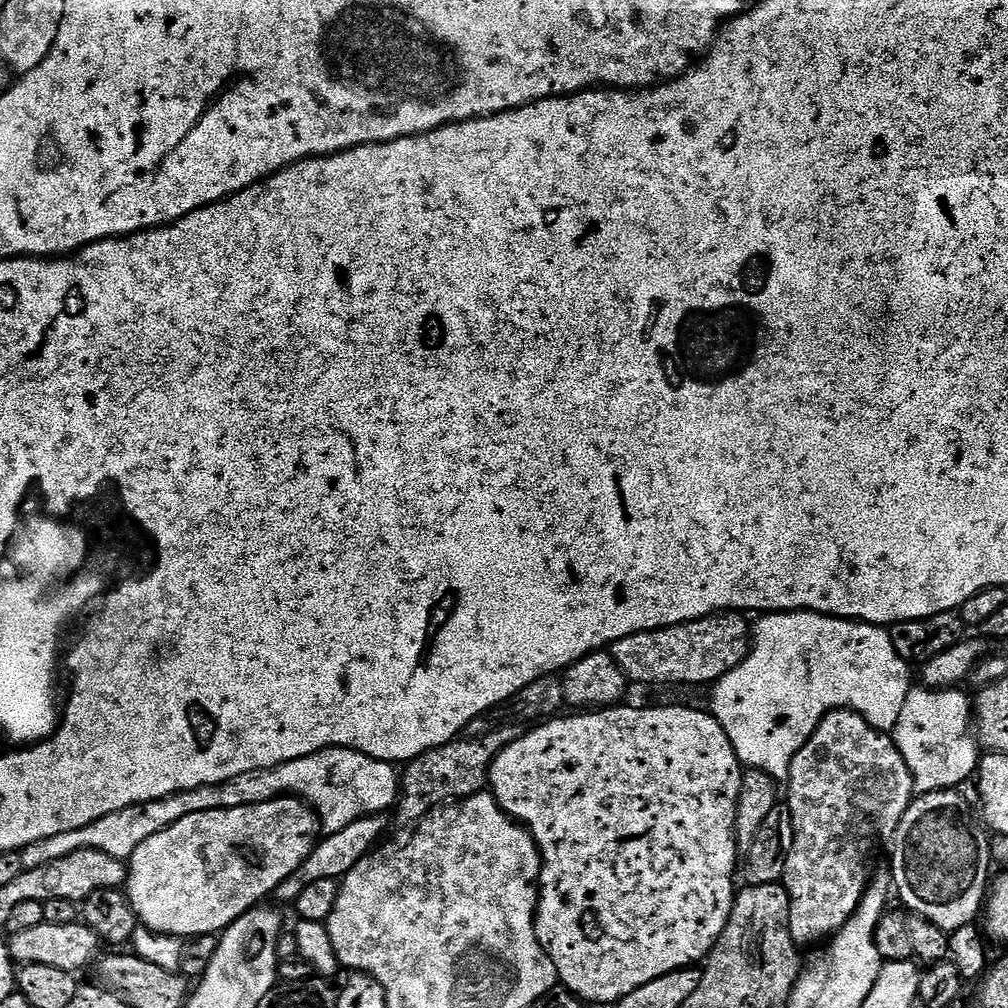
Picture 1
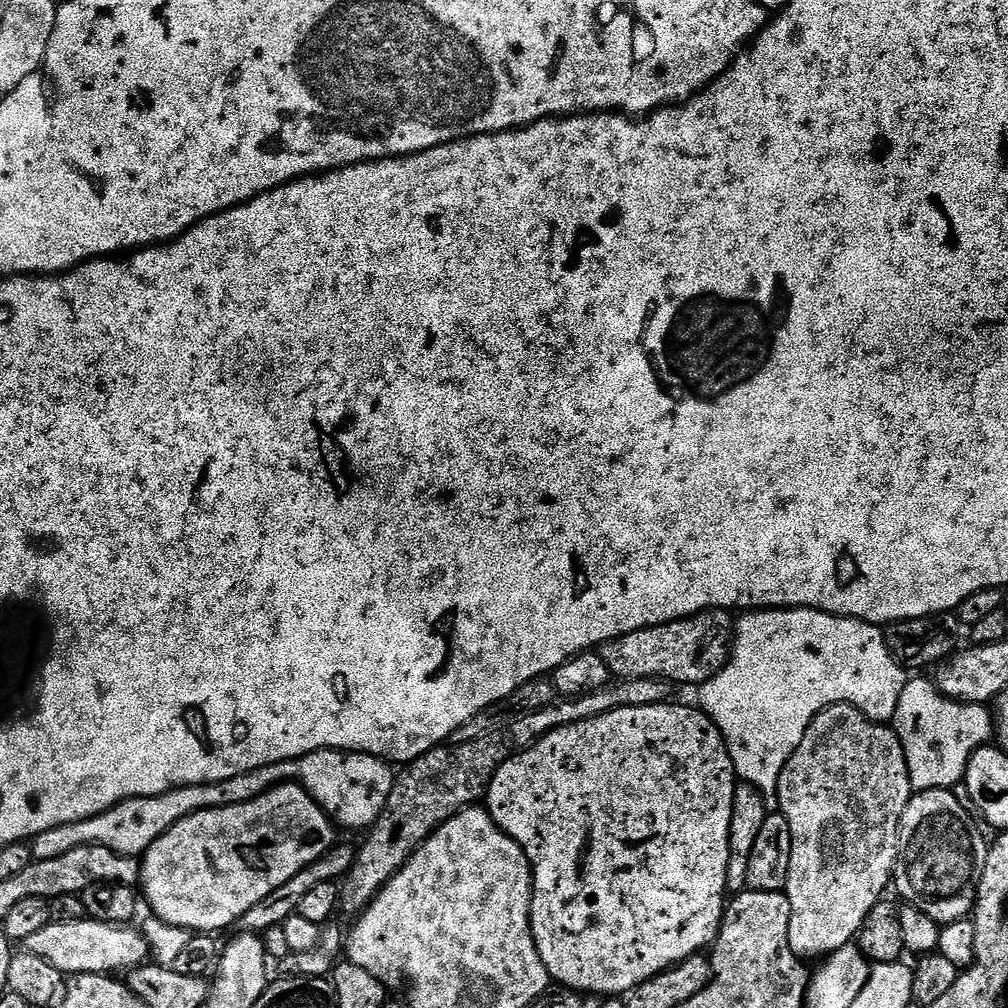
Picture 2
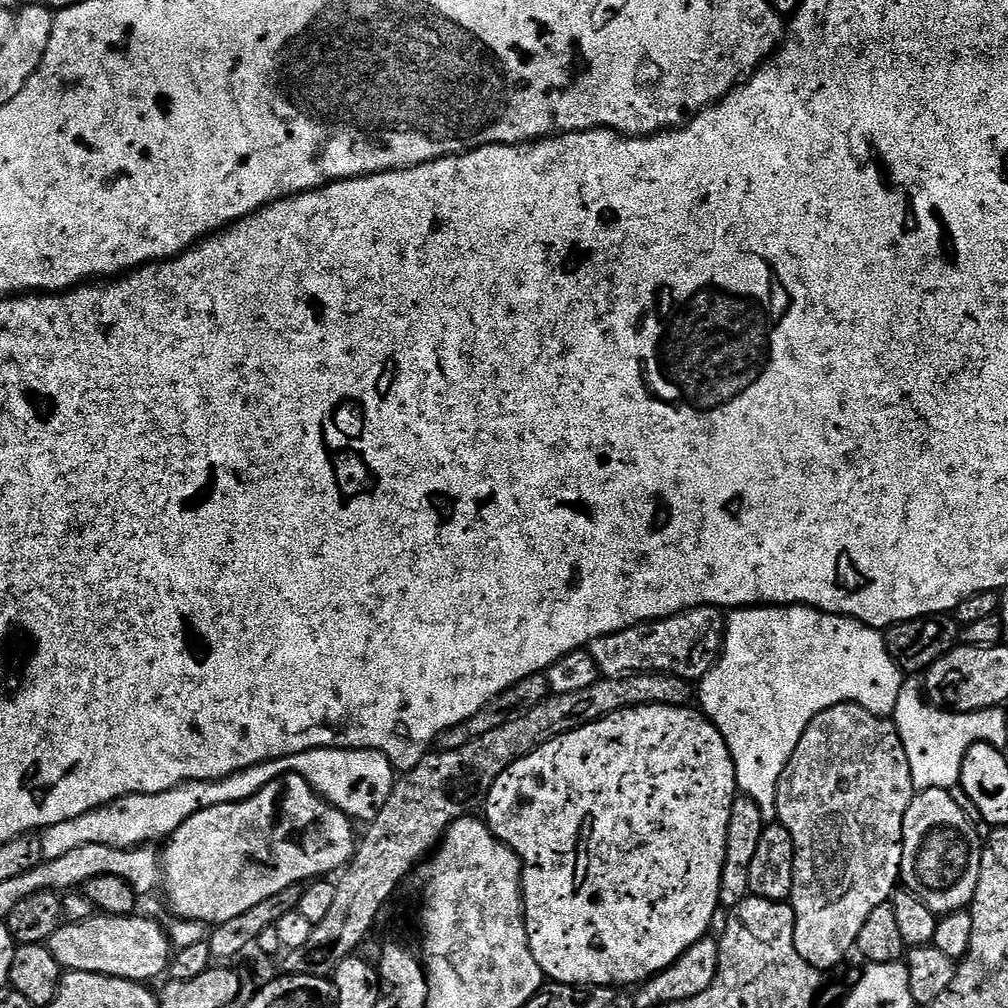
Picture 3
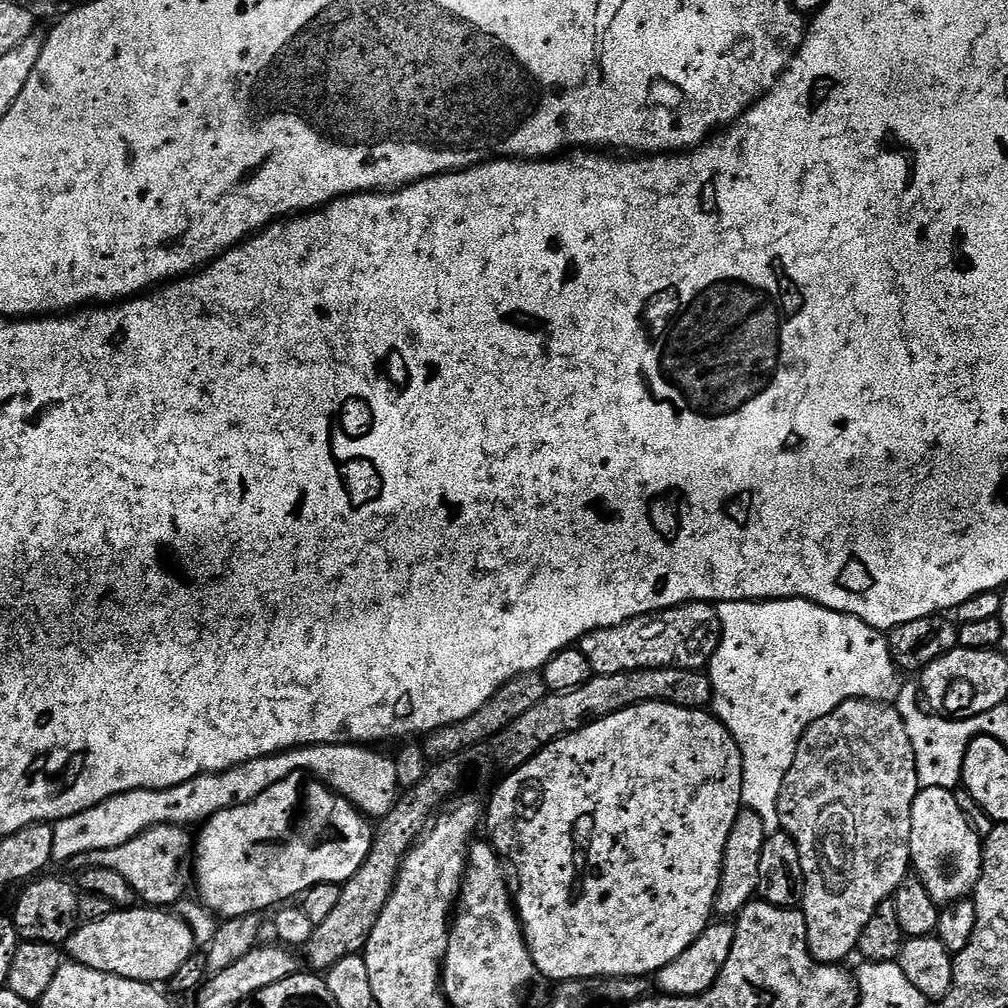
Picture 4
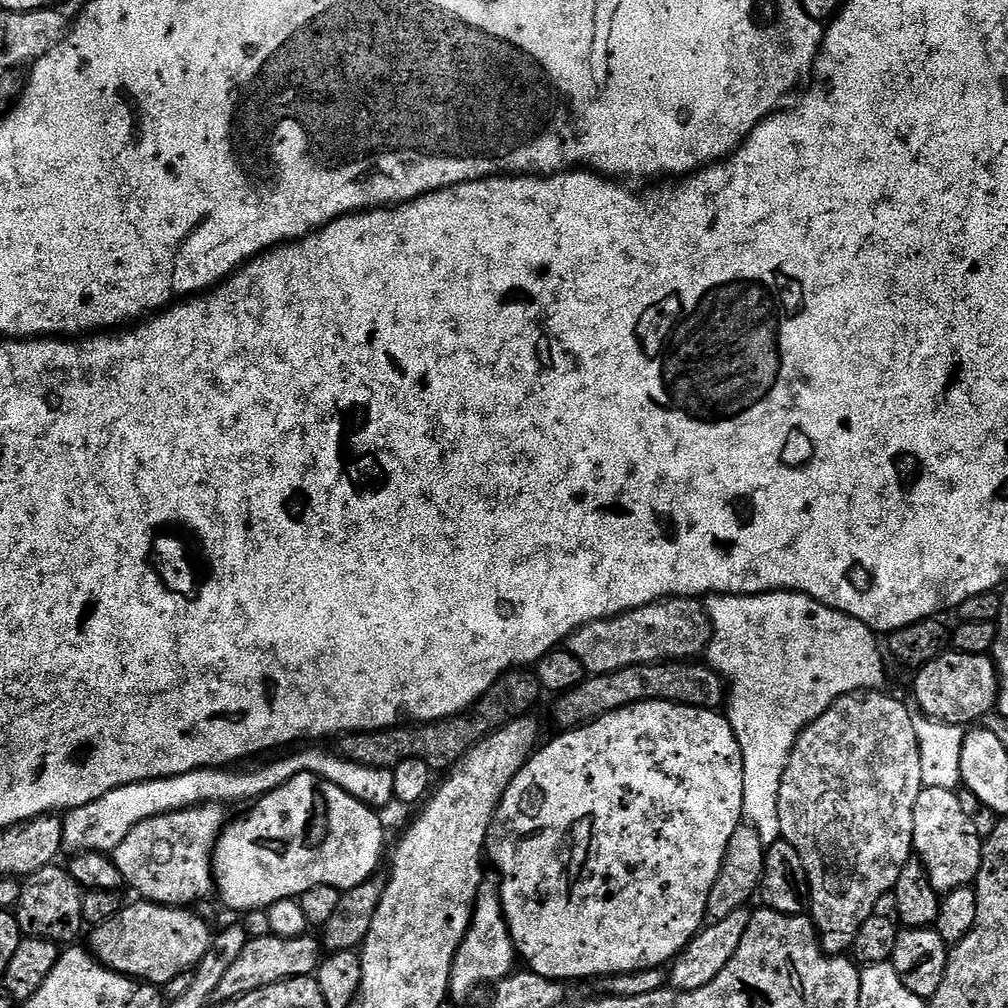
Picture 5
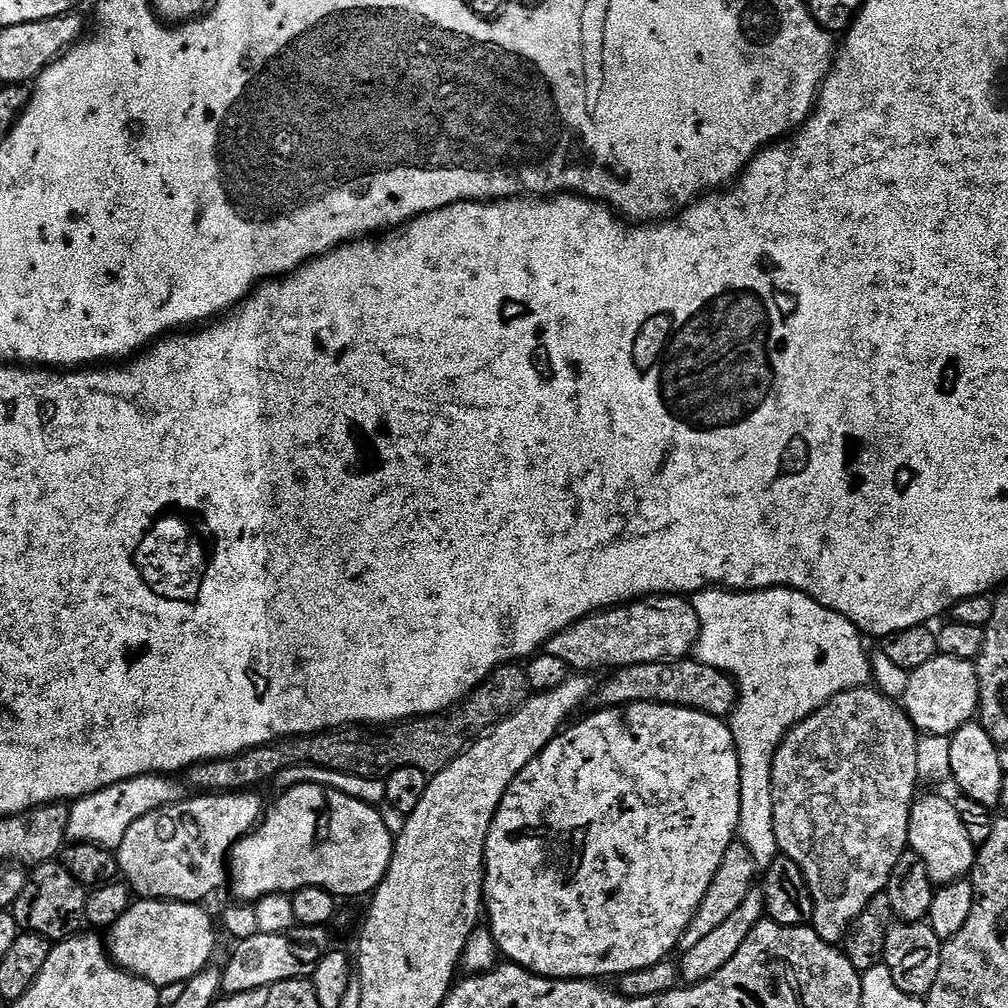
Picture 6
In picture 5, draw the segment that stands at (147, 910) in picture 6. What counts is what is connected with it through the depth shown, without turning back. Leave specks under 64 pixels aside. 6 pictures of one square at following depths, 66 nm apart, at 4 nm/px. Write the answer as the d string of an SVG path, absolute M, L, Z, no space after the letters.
M136 902L121 907L120 913L110 918L105 924L95 925L92 931L91 951L97 961L113 972L121 972L124 976L133 977L141 982L153 986L165 986L171 980L176 980L180 975L191 973L196 965L211 949L214 939L213 929L208 929L208 924L200 916L195 916L192 910L184 906L169 906L151 902Z

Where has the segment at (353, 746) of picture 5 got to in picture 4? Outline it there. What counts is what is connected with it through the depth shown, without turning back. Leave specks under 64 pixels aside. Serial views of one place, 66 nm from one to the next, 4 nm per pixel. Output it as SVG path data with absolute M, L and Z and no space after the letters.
M539 675L515 676L512 680L507 680L482 707L474 710L470 718L462 718L458 722L442 726L423 737L422 751L429 761L439 762L449 760L451 756L457 756L463 752L479 749L493 740L498 733L505 732L518 718L522 718L522 714L538 706L538 702L545 694L544 682Z

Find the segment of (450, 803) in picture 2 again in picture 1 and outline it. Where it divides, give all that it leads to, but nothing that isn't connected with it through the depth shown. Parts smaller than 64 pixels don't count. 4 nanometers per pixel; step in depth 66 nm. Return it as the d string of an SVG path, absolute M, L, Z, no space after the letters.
M488 732L485 736L472 736L469 740L457 738L447 744L432 748L421 756L407 761L405 772L398 784L398 809L404 820L419 822L433 808L475 796L485 787L490 776L492 761L505 746L506 737L500 732Z

